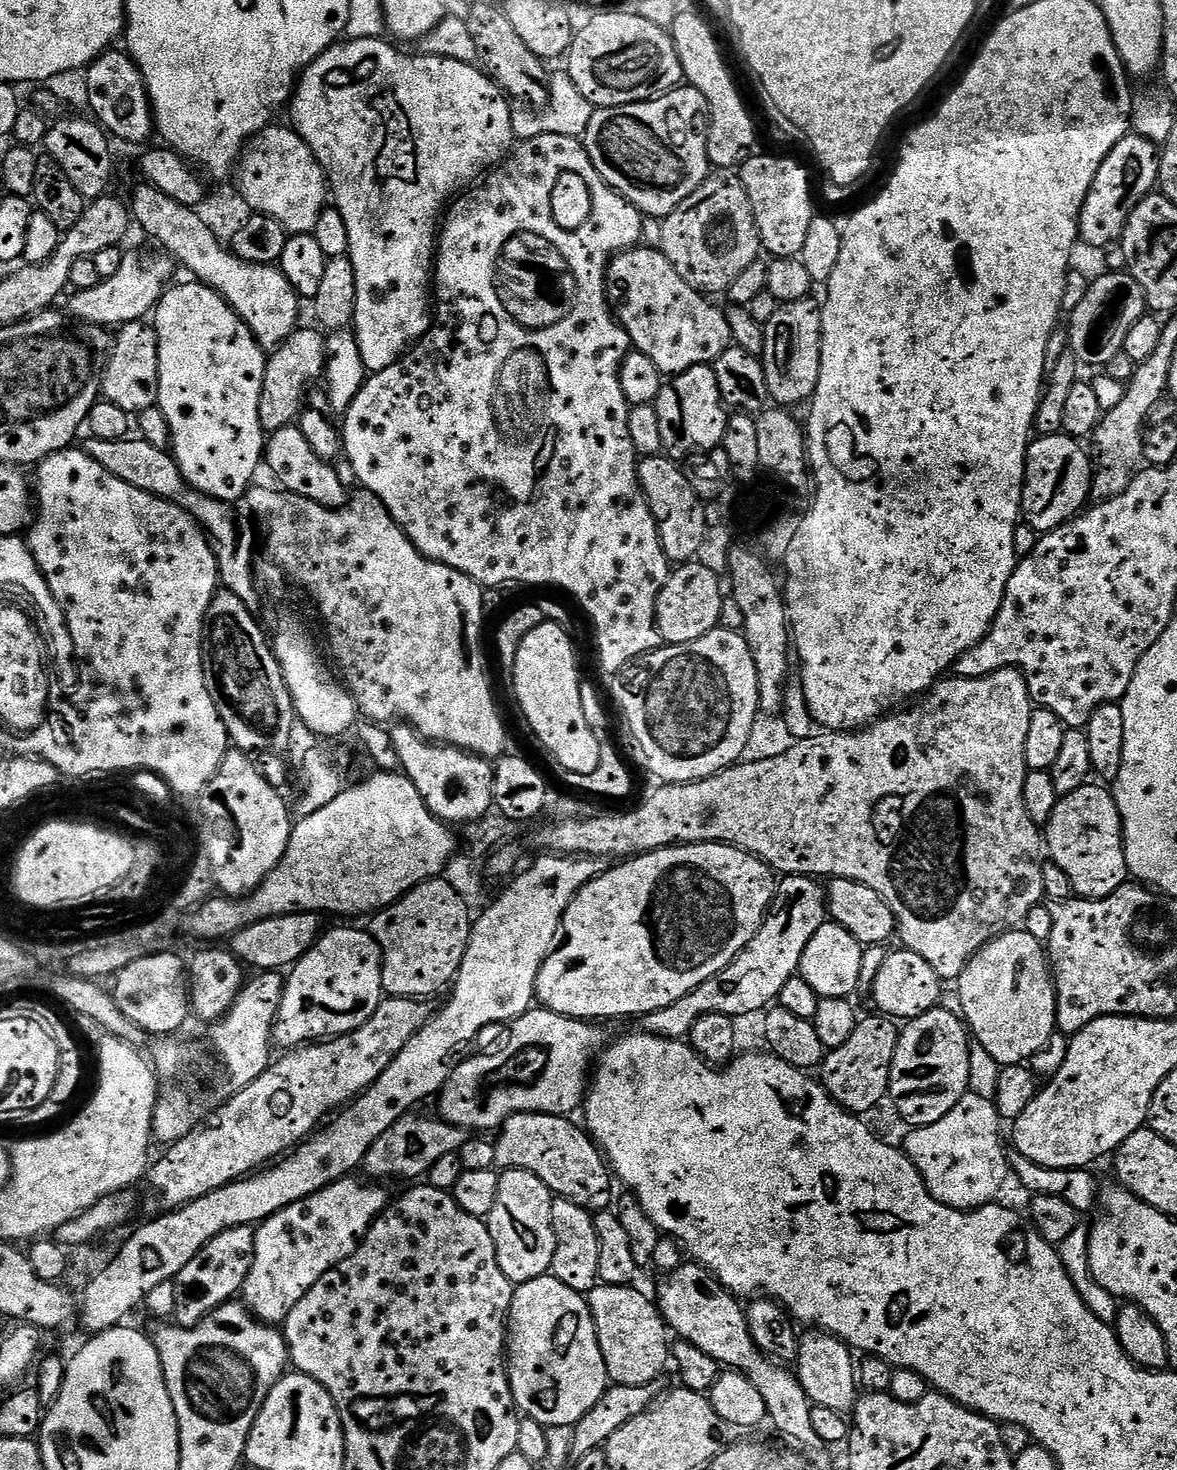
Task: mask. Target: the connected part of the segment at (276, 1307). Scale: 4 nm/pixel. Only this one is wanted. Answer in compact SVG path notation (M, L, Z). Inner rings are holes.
M345 1178L334 1182L330 1186L326 1186L322 1190L318 1190L314 1194L310 1194L306 1198L302 1198L298 1202L294 1202L290 1206L286 1206L282 1210L278 1210L271 1216L269 1220L265 1220L263 1224L256 1228L256 1241L254 1242L254 1262L252 1263L252 1269L250 1274L246 1278L244 1287L242 1289L242 1300L246 1305L249 1312L258 1320L264 1321L266 1324L273 1326L283 1325L284 1319L290 1314L290 1310L294 1310L294 1306L298 1306L298 1302L307 1292L314 1286L314 1282L318 1282L318 1278L322 1278L322 1274L326 1274L331 1268L336 1268L343 1260L350 1258L350 1254L354 1254L354 1250L360 1245L361 1239L368 1233L369 1226L372 1225L380 1213L388 1207L390 1200L389 1197L384 1197L380 1193L379 1183L369 1182L367 1179L359 1178Z

